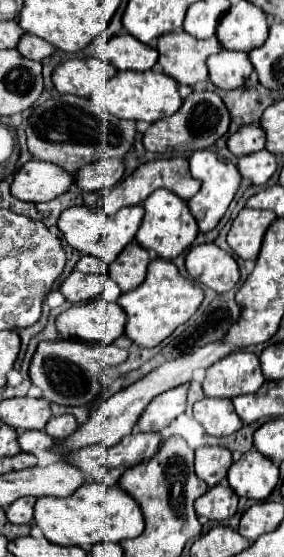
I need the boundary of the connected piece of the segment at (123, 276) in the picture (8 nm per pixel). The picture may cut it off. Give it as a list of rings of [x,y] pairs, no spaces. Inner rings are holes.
[[[131,242],[117,256],[117,260],[109,264],[109,276],[119,284],[121,292],[129,292],[145,280],[147,264],[149,264],[149,252],[137,242]]]

